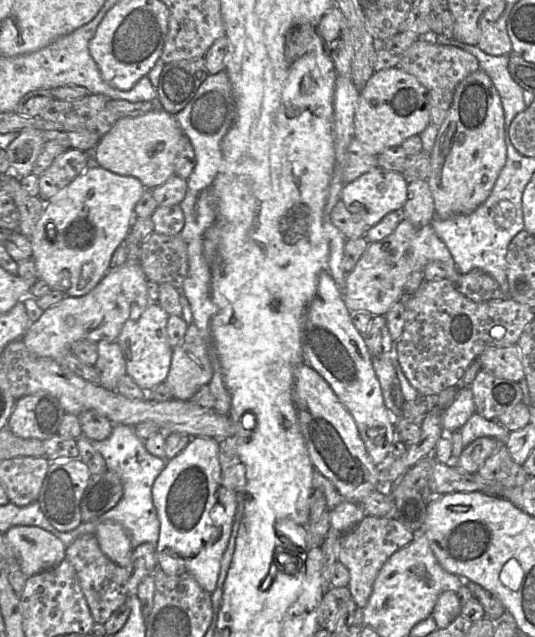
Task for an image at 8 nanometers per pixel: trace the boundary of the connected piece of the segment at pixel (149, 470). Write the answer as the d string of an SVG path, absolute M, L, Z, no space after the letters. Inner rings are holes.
M113 425L111 435L102 441L91 441L91 444L104 458L107 469L115 472L123 484L123 496L116 506L90 522L82 522L76 529L69 532L54 530L52 533L65 547L71 545L78 537L85 534L95 534L97 526L106 521L114 521L122 525L130 536L135 549L142 543L156 545L159 538L160 521L153 504L152 486L166 466L166 460L150 454L144 441L135 433L135 428L129 425Z

